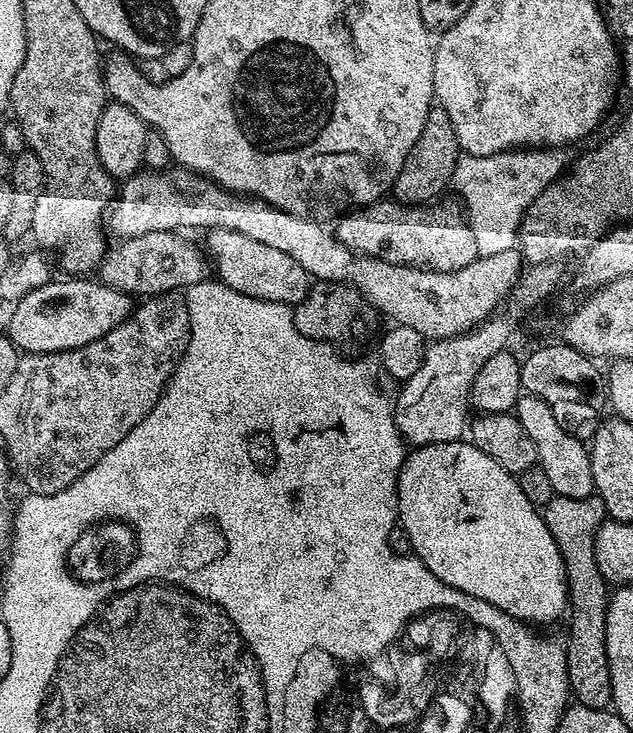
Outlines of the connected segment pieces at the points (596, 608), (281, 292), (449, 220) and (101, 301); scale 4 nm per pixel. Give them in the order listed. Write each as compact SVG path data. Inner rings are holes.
M595 494L584 500L555 495L542 510L542 515L558 546L558 554L562 554L568 579L570 615L567 617L566 662L571 699L587 708L611 709L612 679L606 654L606 614L610 585L602 578L602 570L598 570L598 561L594 559L596 531L606 519L604 504Z
M213 228L207 236L206 255L214 269L215 279L230 286L230 290L238 290L250 298L262 298L266 302L289 306L302 304L308 299L308 272L302 270L294 258L282 254L282 250L274 250L263 242L254 242L254 238L246 238L246 234L234 234L234 230Z
M395 198L376 200L372 204L364 205L363 208L341 215L338 220L338 235L351 252L362 256L379 256L391 264L423 266L434 272L456 272L462 266L477 260L476 232L469 226L459 203L440 203L444 202L436 202L431 206L409 206L401 204Z
M64 279L68 280L49 280L15 303L6 335L21 353L67 352L81 348L124 324L134 311L133 297L113 287L106 287L99 280Z

